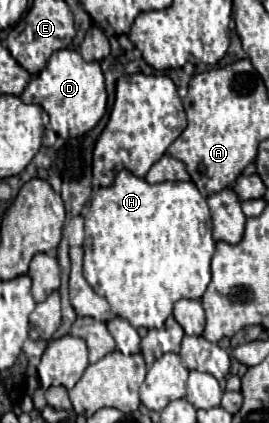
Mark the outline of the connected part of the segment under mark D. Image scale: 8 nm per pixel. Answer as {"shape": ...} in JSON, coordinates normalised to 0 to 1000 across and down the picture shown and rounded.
{"shape":[[[275,116],[208,121],[178,154],[112,187],[104,206],[74,225],[89,243],[156,248],[186,272],[186,300],[223,324],[283,324],[327,314],[394,267],[394,196],[357,144],[312,144],[305,130]]]}

